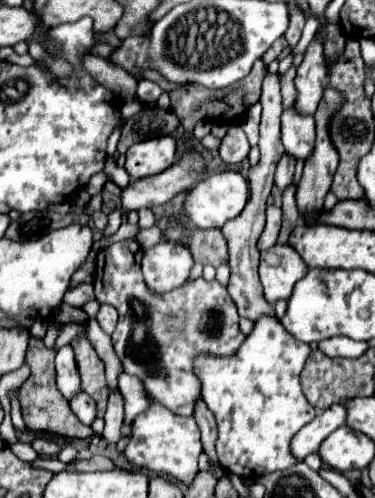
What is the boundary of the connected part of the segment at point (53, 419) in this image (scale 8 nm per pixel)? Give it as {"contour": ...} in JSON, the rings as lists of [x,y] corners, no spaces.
{"contour":[[[31,337],[29,341],[29,349],[27,349],[27,355],[25,355],[25,363],[29,365],[31,369],[31,375],[29,379],[19,387],[19,393],[17,393],[17,399],[19,399],[19,405],[21,405],[21,413],[23,413],[23,421],[27,425],[27,429],[31,431],[51,431],[51,433],[57,433],[57,435],[63,435],[63,437],[79,437],[79,439],[85,439],[85,437],[91,437],[93,435],[93,429],[91,427],[85,427],[71,411],[69,403],[63,399],[63,395],[57,391],[55,387],[55,349],[47,349],[43,345],[43,339],[39,337]]]}

